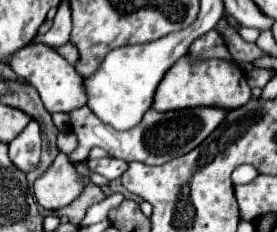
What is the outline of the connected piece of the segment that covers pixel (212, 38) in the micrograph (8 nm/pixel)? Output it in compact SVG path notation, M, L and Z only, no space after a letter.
M211 30L207 34L203 34L199 40L195 40L195 44L191 44L189 54L197 56L197 58L231 58L231 54L227 52L227 46L223 42L223 36L217 30Z

